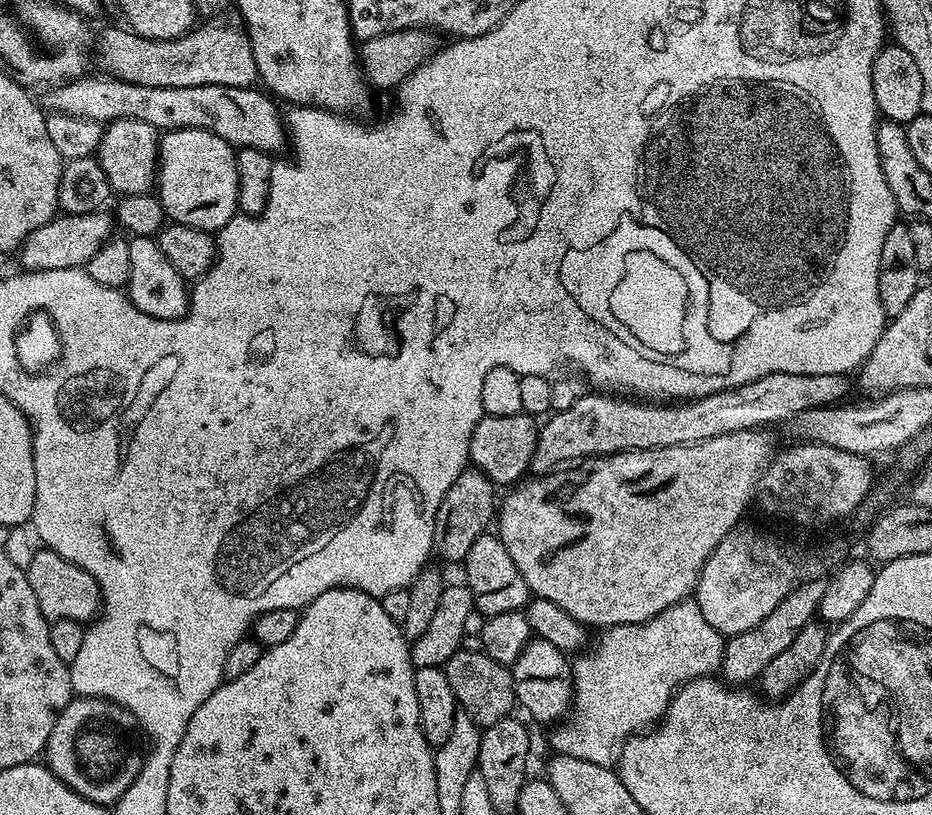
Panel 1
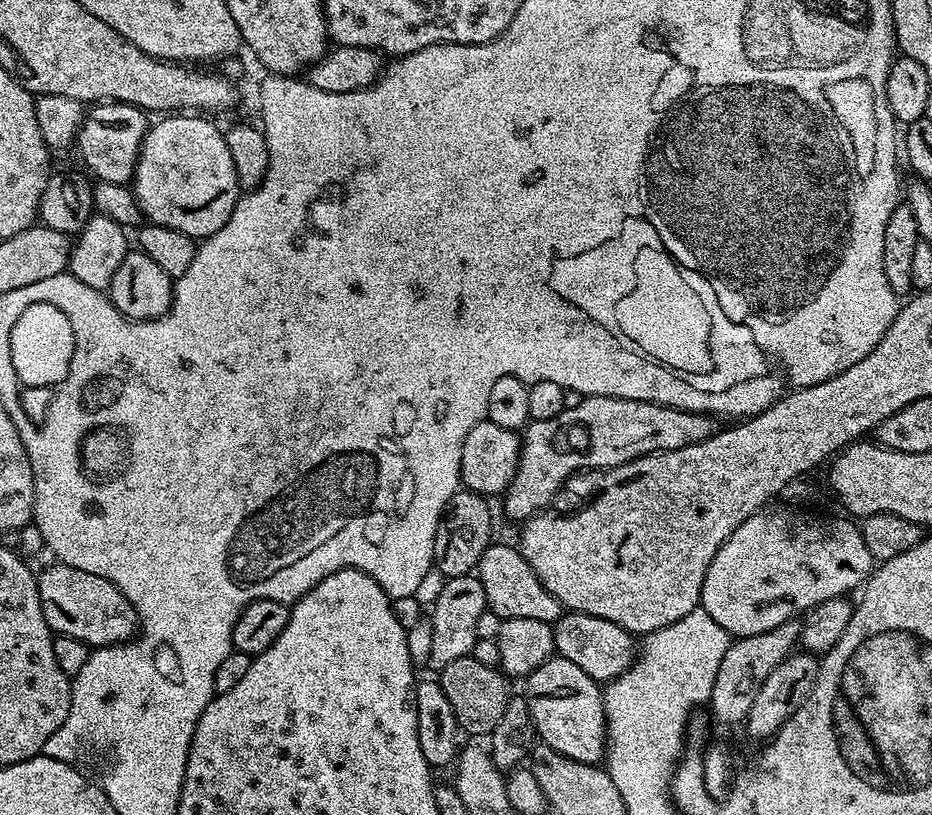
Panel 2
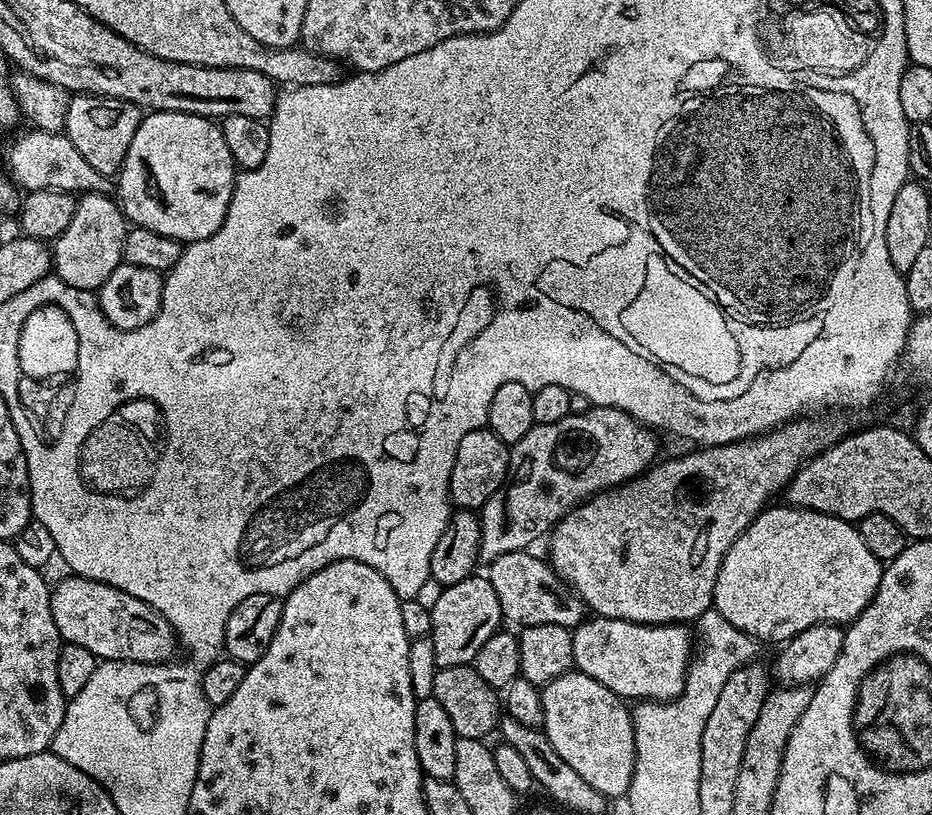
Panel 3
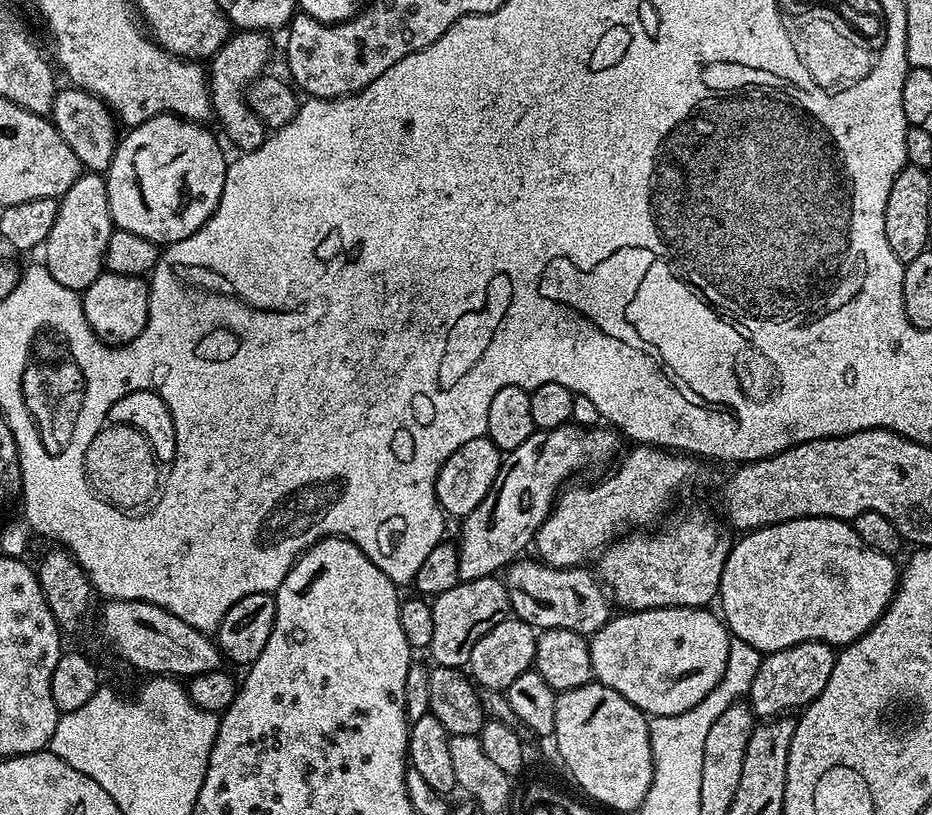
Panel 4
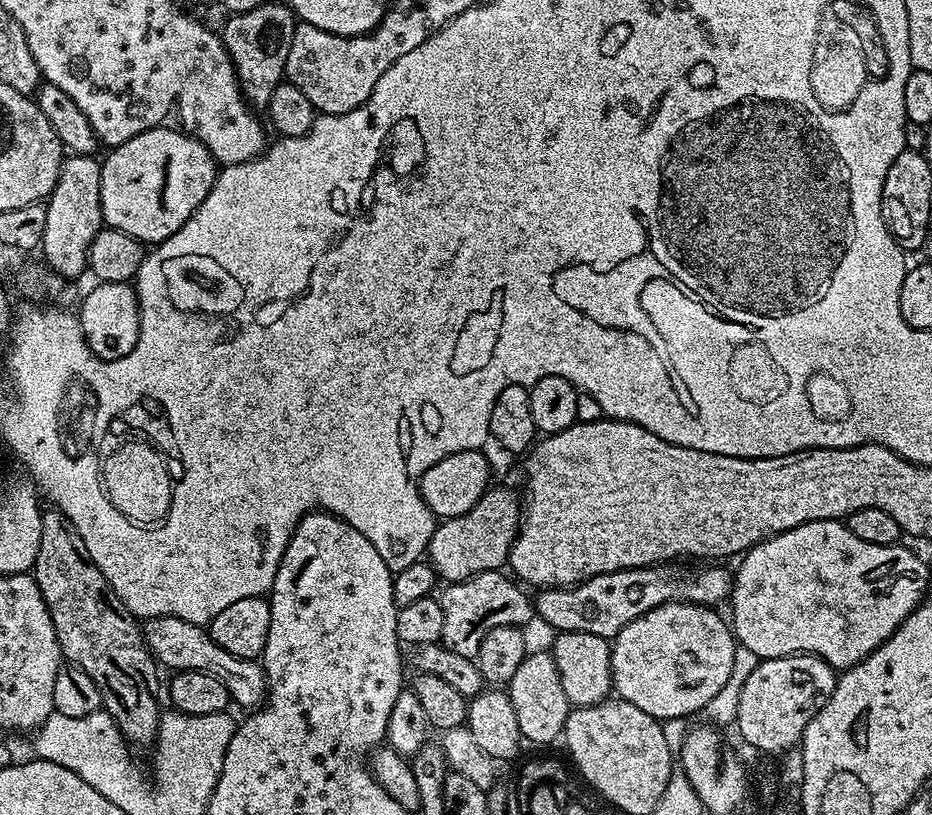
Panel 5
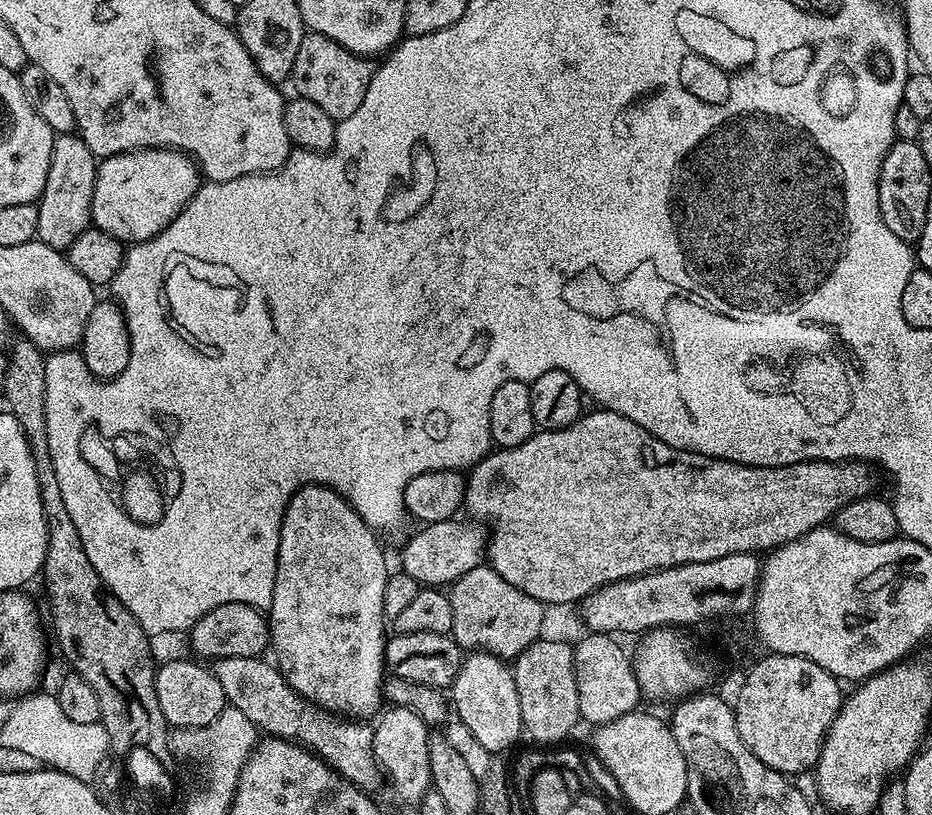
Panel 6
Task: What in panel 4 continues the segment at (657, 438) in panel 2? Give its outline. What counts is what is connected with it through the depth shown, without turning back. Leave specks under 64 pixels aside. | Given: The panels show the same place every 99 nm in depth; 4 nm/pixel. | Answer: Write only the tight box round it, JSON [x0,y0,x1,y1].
[458,422,621,580]

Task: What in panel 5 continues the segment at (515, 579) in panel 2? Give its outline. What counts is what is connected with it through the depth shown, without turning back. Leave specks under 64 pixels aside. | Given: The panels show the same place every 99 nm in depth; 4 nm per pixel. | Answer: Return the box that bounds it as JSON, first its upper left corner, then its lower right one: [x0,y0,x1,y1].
[534,566,733,638]

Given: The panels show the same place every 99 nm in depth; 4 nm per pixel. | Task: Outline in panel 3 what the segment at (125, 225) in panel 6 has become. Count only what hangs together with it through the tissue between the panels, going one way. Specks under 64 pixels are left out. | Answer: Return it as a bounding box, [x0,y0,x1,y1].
[114,111,238,242]

